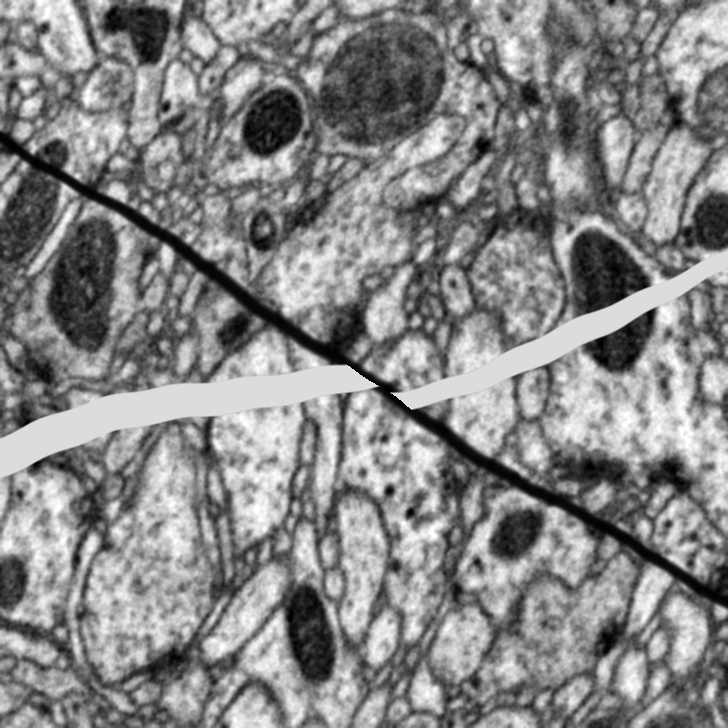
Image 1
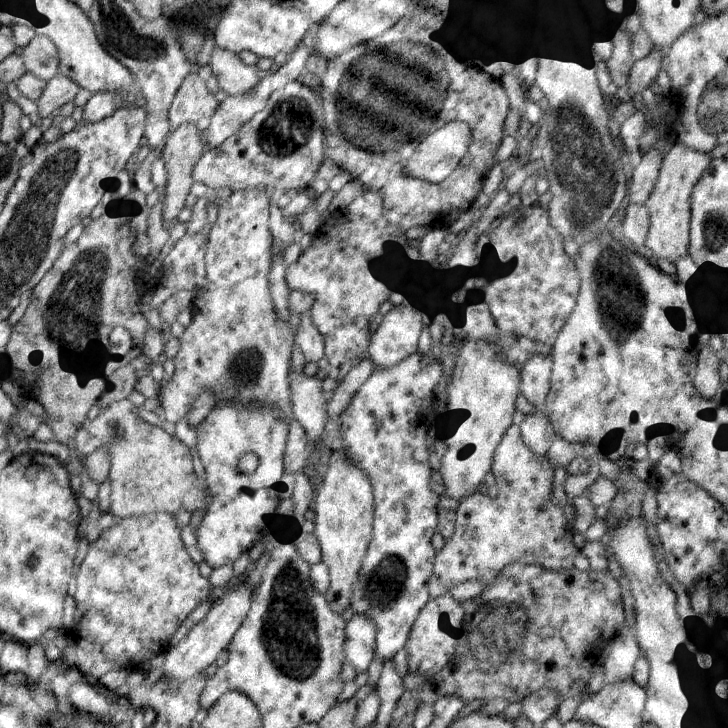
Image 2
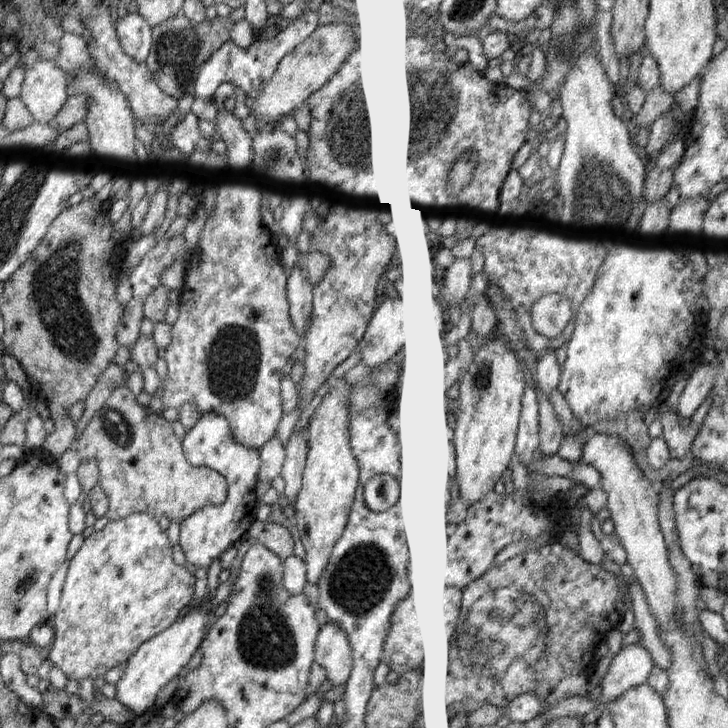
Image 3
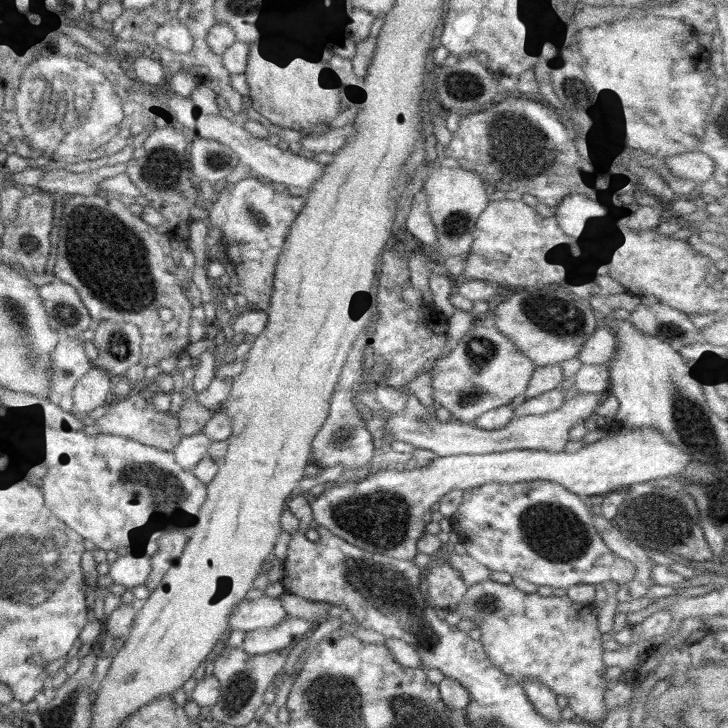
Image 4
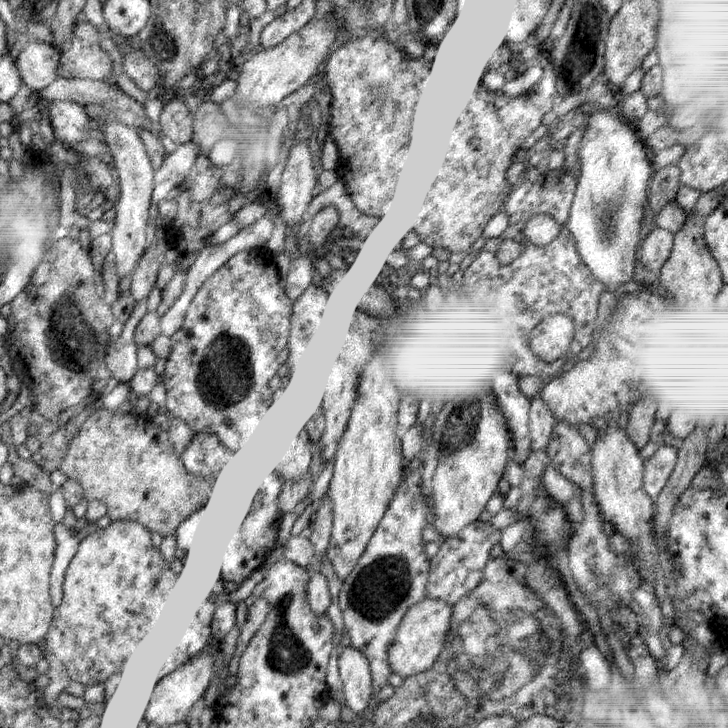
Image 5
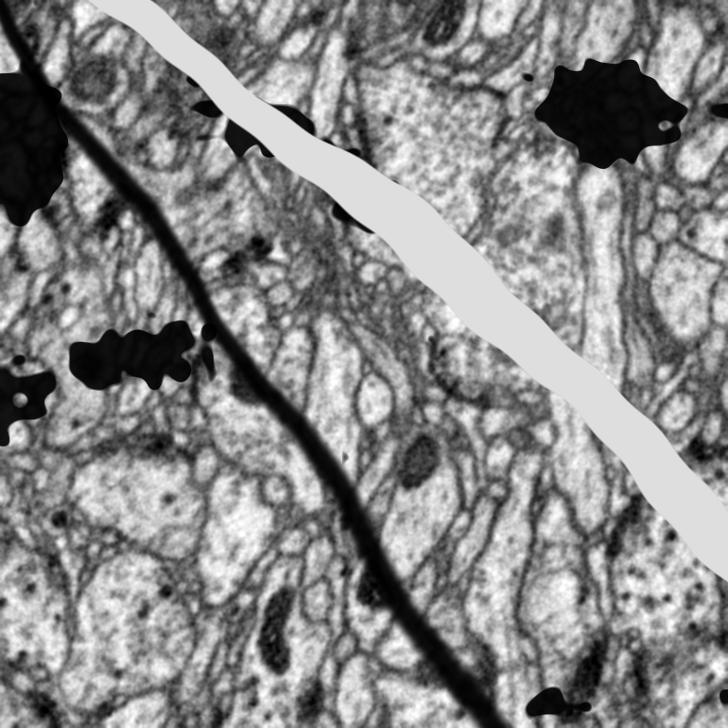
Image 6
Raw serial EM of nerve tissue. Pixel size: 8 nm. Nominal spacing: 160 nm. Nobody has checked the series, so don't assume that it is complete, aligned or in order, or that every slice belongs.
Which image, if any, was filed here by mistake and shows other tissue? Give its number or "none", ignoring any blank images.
4

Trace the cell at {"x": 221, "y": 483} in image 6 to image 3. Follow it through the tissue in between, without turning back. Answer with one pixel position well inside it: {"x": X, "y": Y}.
{"x": 204, "y": 537}

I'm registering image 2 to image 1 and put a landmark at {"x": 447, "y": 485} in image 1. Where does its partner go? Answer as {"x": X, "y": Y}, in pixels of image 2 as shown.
{"x": 436, "y": 493}

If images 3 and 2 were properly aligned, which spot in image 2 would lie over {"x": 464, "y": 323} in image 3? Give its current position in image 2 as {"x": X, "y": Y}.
{"x": 446, "y": 344}

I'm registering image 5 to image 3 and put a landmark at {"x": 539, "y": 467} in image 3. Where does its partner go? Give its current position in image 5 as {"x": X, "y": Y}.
{"x": 530, "y": 485}

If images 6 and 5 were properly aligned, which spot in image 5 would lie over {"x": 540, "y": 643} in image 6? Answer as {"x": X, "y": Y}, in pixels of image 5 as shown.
{"x": 591, "y": 621}

